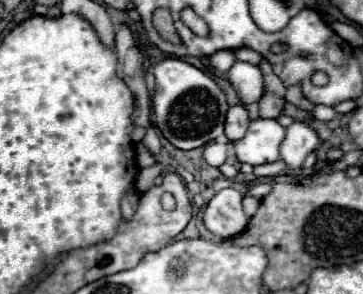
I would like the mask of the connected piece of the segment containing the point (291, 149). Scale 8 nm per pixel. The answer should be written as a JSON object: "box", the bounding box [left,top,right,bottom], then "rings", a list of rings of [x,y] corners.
{"box":[281,122,317,170],"rings":[[[295,122],[287,128],[285,142],[281,144],[281,160],[291,170],[301,170],[305,158],[315,150],[317,134],[305,122]]]}

